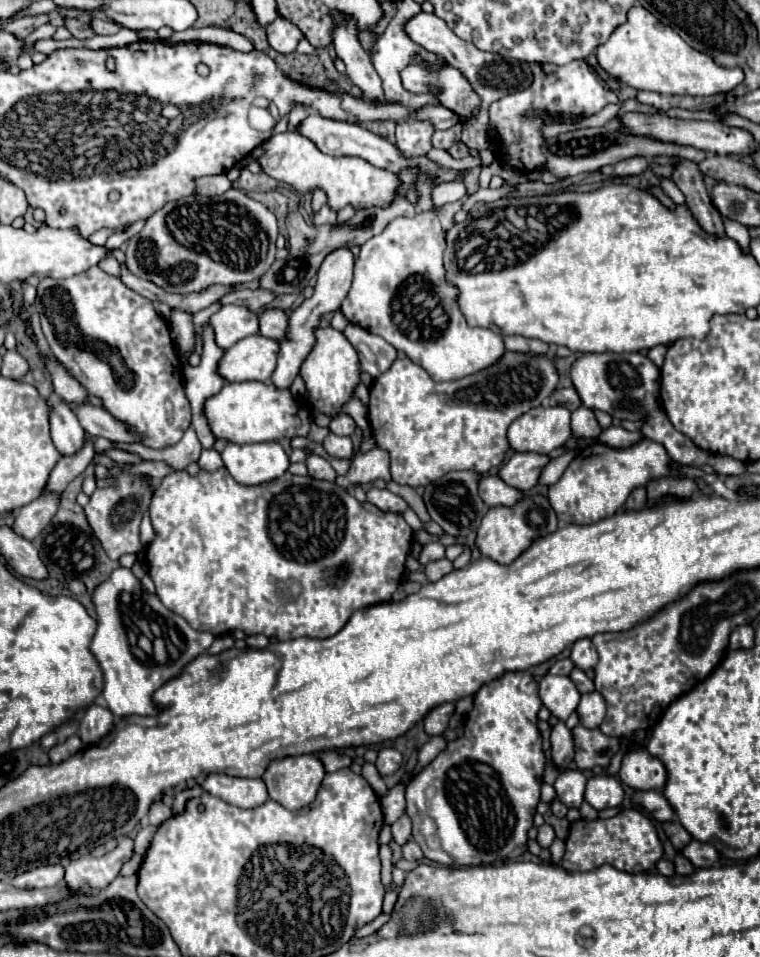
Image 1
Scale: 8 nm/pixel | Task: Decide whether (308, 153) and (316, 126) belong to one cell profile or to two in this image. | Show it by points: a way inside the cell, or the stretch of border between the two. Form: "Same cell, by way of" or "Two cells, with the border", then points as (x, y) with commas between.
Two cells, with the border (297, 131), (302, 136), (306, 136), (307, 139), (312, 140), (324, 154), (332, 156), (357, 156), (364, 159)

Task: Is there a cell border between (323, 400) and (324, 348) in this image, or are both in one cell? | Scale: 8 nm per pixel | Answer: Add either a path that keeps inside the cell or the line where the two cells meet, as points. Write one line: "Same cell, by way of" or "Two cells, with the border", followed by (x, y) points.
Same cell, by way of (324, 395)

